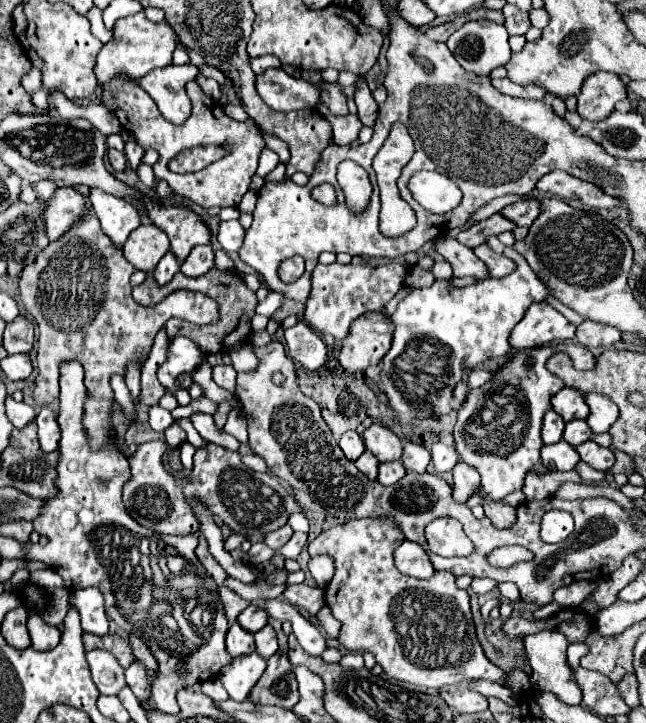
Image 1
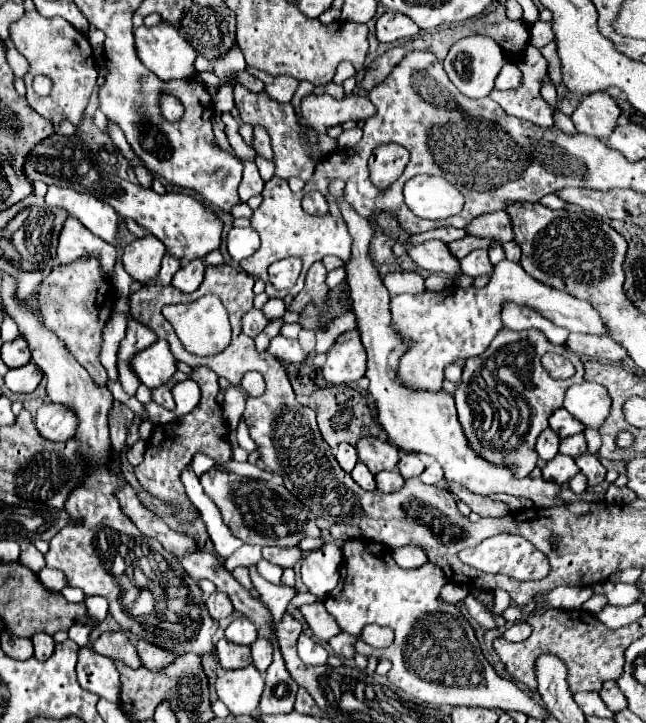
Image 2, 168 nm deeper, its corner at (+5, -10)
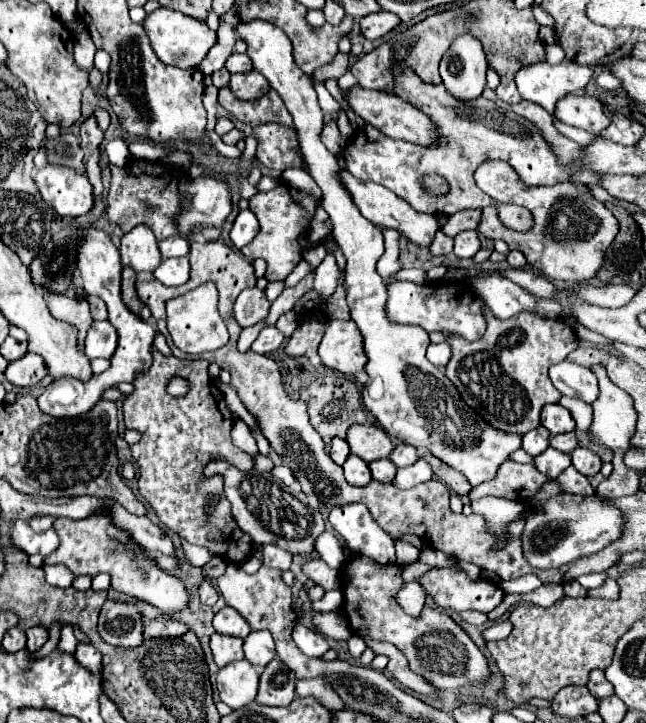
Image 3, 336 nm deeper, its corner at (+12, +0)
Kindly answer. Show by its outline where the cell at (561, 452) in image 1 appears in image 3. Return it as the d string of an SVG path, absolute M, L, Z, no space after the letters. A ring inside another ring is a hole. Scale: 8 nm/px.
M548 448L548 450L544 450L542 454L538 454L534 458L534 464L548 478L558 478L558 474L564 472L570 466L570 456L564 454L564 452L560 452L560 450Z

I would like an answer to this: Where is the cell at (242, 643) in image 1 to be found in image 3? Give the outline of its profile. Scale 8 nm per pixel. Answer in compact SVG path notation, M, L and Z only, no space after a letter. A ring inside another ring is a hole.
M214 632L210 638L210 648L212 648L212 656L214 662L222 668L234 660L242 660L244 658L244 650L242 650L242 638L234 638L234 636L224 636Z

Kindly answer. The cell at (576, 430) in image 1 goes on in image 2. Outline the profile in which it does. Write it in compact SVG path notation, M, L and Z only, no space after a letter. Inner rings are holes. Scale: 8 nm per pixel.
M575 434L575 436L563 438L561 446L559 446L559 454L567 454L571 458L581 456L585 450L587 450L587 446L585 446L585 436L583 434Z

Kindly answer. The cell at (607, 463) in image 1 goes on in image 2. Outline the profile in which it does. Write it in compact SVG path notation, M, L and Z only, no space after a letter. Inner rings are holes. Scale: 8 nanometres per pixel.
M581 454L575 462L577 462L581 474L585 474L589 486L601 484L605 480L605 466L599 462L599 458L595 454Z

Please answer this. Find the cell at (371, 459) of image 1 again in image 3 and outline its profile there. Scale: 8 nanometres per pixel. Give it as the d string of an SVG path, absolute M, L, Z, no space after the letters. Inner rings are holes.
M354 454L348 456L348 460L344 462L342 468L344 468L346 480L348 480L350 484L354 484L354 486L366 486L366 484L372 480L370 470L368 470L368 464L366 464L362 458L354 456Z

